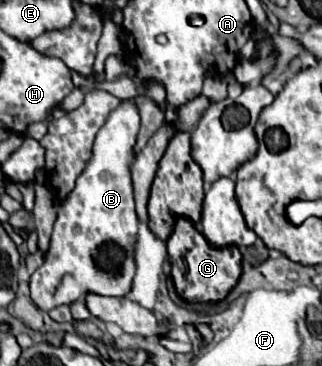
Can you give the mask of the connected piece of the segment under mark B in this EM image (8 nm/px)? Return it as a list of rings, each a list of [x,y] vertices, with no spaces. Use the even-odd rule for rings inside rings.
[[[136,96],[122,100],[120,106],[110,112],[110,116],[106,118],[106,124],[100,128],[94,140],[92,158],[88,160],[84,172],[78,176],[74,190],[60,202],[58,218],[54,222],[50,248],[44,256],[44,264],[36,268],[36,272],[30,276],[30,298],[44,312],[50,312],[52,308],[62,304],[72,304],[86,294],[120,298],[120,296],[126,296],[132,288],[132,280],[136,274],[134,246],[138,238],[138,214],[136,214],[136,202],[134,202],[134,184],[132,184],[130,164],[134,160],[134,146],[136,146],[136,136],[140,130],[140,112],[134,100]]]

